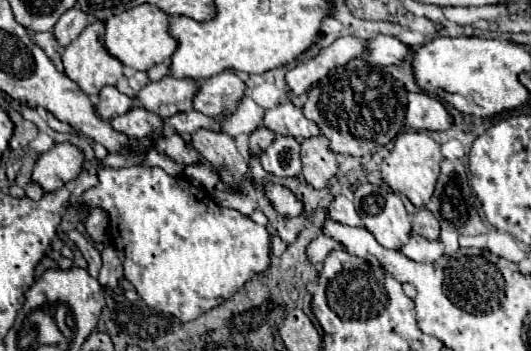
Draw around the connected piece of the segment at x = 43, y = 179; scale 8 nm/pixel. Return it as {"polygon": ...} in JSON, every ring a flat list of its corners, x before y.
{"polygon":[[61,142,55,144,49,152,41,154,31,180,41,184,45,192,53,192,65,186,69,180,75,180,81,174,83,166,83,152,71,142]]}

